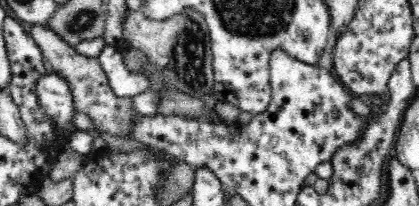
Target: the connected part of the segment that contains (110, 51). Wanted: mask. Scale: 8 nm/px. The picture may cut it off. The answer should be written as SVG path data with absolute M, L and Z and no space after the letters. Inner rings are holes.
M116 45L106 46L98 57L112 83L113 90L118 95L138 95L142 91L152 89L154 78L138 71L132 71L125 64L124 55L118 51Z

